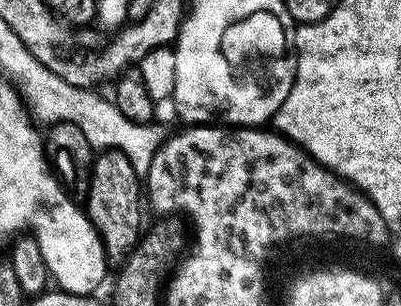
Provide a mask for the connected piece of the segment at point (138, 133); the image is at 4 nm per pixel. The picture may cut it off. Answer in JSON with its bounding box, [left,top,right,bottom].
[29,70,165,176]

